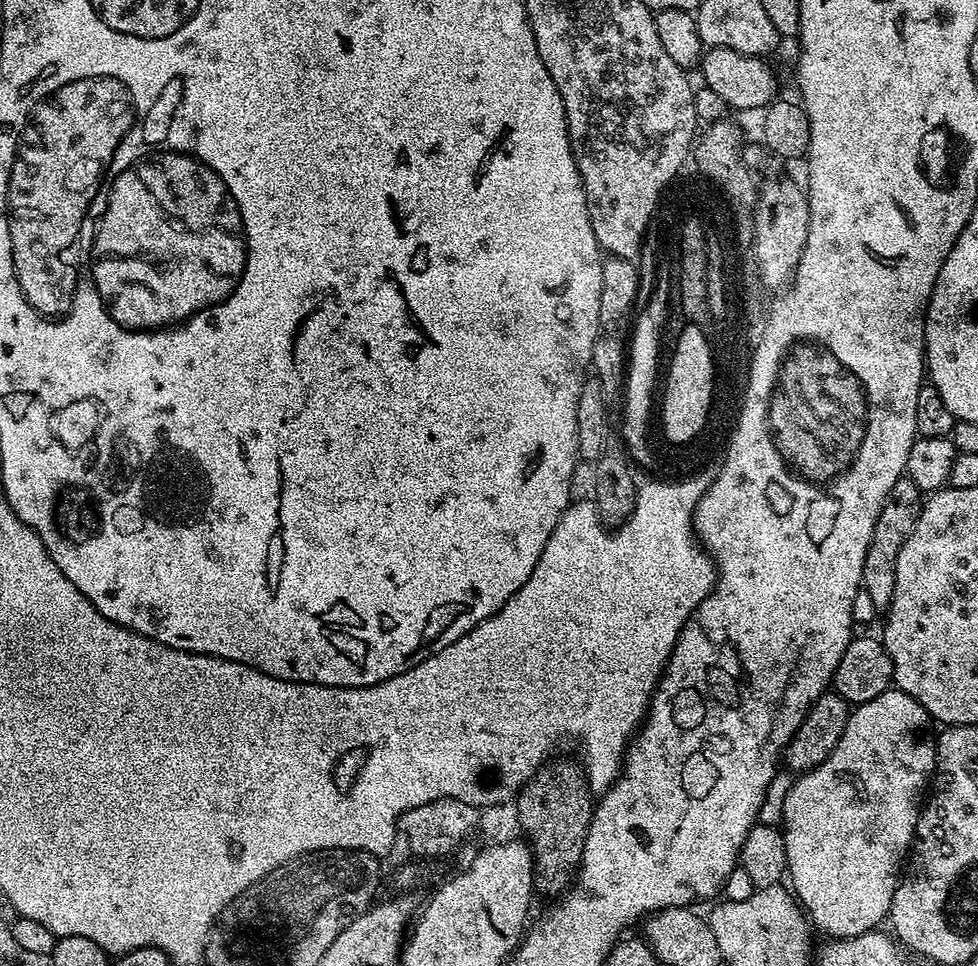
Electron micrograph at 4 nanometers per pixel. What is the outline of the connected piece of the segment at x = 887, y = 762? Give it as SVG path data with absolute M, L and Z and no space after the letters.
M899 690L878 694L878 698L851 709L846 730L830 758L792 781L782 821L788 859L786 876L792 879L791 891L807 919L815 927L817 924L825 937L854 938L879 929L880 923L889 919L898 873L916 835L922 793L936 770L936 742L933 733L928 733L928 724L928 711L910 694Z

